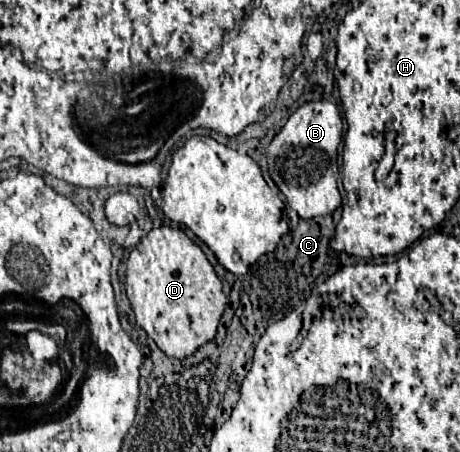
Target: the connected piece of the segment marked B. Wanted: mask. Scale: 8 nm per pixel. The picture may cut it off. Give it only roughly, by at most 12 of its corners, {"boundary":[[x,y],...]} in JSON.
{"boundary":[[299,106],[267,146],[269,176],[301,218],[341,204],[343,120]]}

